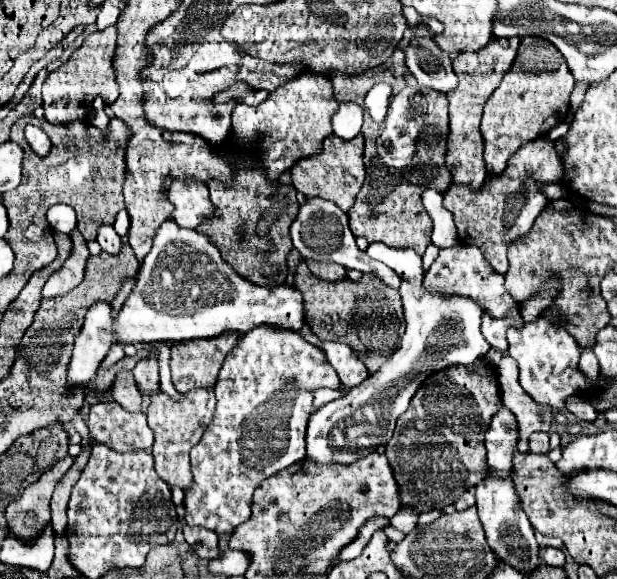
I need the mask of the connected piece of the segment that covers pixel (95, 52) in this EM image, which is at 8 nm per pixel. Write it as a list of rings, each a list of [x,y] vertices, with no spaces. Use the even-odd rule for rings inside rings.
[[[115,26],[89,34],[83,46],[71,54],[67,64],[47,76],[43,84],[43,108],[45,118],[49,122],[53,124],[71,124],[75,120],[87,122],[95,98],[117,98],[119,88],[115,82],[115,70],[111,66],[115,54],[115,40],[117,40]]]

